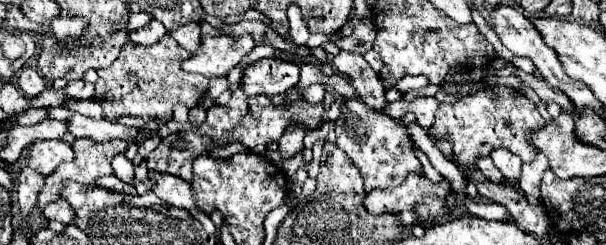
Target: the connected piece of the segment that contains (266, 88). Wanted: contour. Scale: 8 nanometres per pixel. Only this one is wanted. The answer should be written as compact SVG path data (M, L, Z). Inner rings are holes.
M260 59L250 65L242 79L246 95L278 95L298 83L300 67L282 59Z

